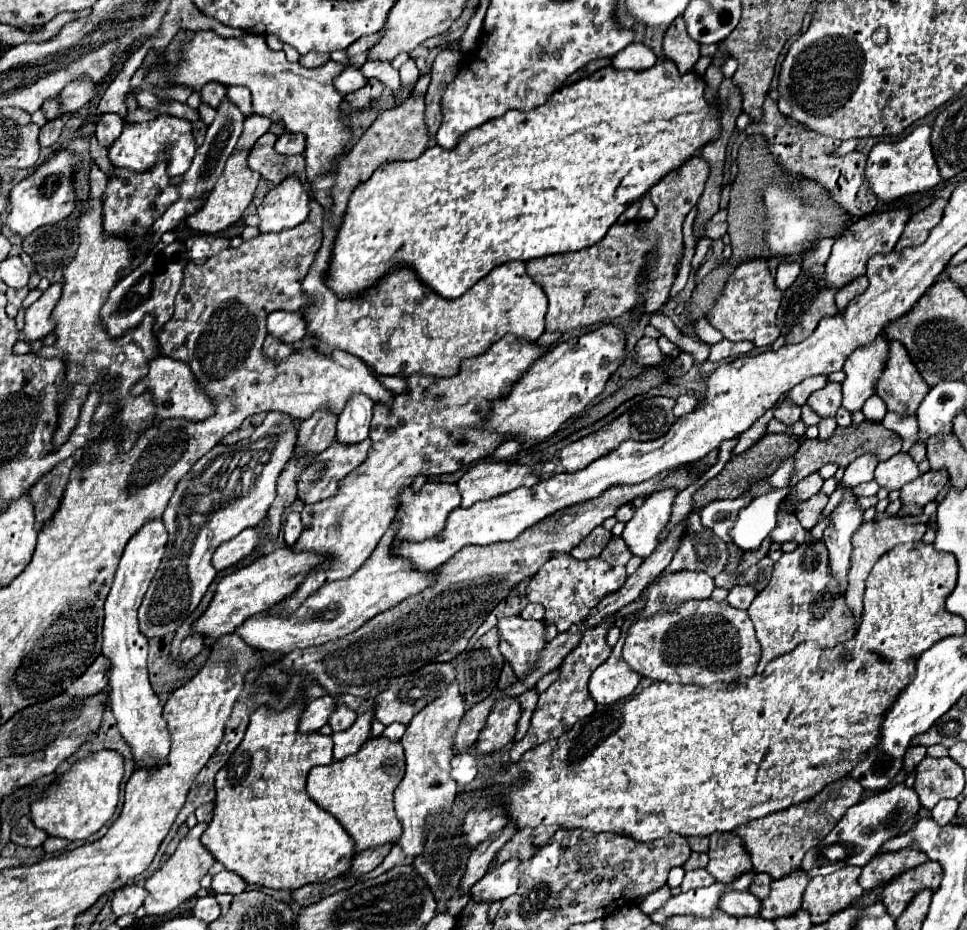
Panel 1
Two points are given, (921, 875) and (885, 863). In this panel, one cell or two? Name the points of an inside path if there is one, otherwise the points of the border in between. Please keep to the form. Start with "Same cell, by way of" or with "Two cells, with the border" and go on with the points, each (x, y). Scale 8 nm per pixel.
Two cells, with the border (881, 887), (900, 876), (900, 874), (916, 868), (920, 864), (924, 864), (929, 859)

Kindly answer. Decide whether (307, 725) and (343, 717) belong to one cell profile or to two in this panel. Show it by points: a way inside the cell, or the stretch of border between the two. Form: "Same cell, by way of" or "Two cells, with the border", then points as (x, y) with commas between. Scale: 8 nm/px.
Two cells, with the border (328, 723), (330, 716), (332, 715), (332, 712), (336, 709), (336, 704), (338, 700)

